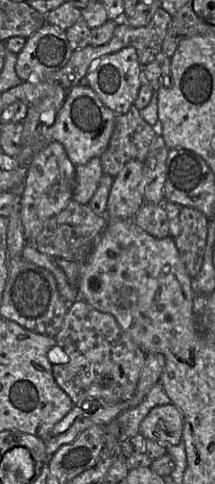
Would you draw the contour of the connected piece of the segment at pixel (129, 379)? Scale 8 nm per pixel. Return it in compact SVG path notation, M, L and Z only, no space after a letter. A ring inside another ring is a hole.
M77 299L75 302L69 303L63 324L54 339L56 344L48 352L53 376L74 405L90 401L118 403L132 398L145 363L146 354L120 328L112 315L99 312L84 300Z

